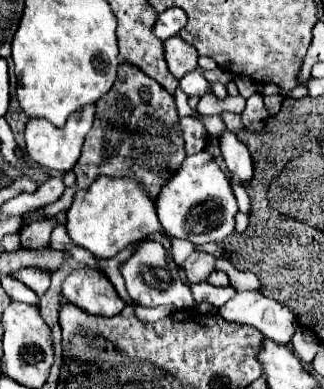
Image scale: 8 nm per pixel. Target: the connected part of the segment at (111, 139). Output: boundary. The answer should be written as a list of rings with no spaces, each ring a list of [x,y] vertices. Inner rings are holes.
[[[121,63],[119,75],[111,91],[95,103],[95,123],[91,131],[87,133],[83,153],[73,167],[73,173],[77,175],[77,183],[73,187],[67,187],[59,201],[53,205],[47,205],[43,209],[37,209],[37,213],[45,215],[57,215],[65,213],[77,191],[87,189],[99,175],[107,177],[133,177],[137,179],[149,199],[157,201],[159,189],[163,189],[163,183],[175,175],[175,171],[181,167],[183,159],[187,157],[183,151],[183,137],[179,137],[179,115],[175,107],[173,95],[169,95],[155,79],[149,79],[145,73],[141,73],[135,65]],[[143,117],[157,117],[163,123],[163,131],[159,133],[143,133]]]

